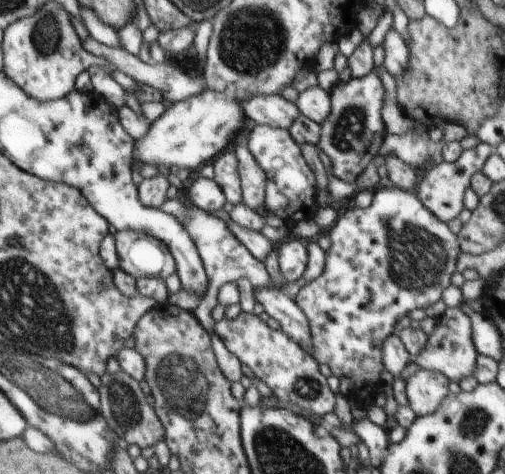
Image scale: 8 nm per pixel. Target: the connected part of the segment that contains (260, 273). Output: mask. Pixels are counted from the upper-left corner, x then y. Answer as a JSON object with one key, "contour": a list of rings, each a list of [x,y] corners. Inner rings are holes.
{"contour":[[[186,201],[183,204],[187,208],[187,213],[182,225],[186,228],[189,236],[192,238],[196,249],[198,250],[199,256],[201,257],[203,266],[205,267],[205,272],[207,273],[209,279],[209,288],[205,291],[203,298],[199,301],[198,307],[193,311],[193,314],[197,317],[197,320],[202,324],[202,327],[209,333],[215,333],[215,321],[212,318],[212,309],[218,305],[218,294],[219,289],[228,282],[236,282],[240,277],[247,277],[254,288],[260,286],[274,286],[275,288],[282,288],[285,283],[280,286],[276,286],[272,281],[268,273],[267,267],[258,261],[248,248],[233,234],[233,231],[228,227],[228,224],[224,222],[220,217],[217,217],[212,212],[204,211],[203,209],[198,209],[194,207],[192,202]]]}

